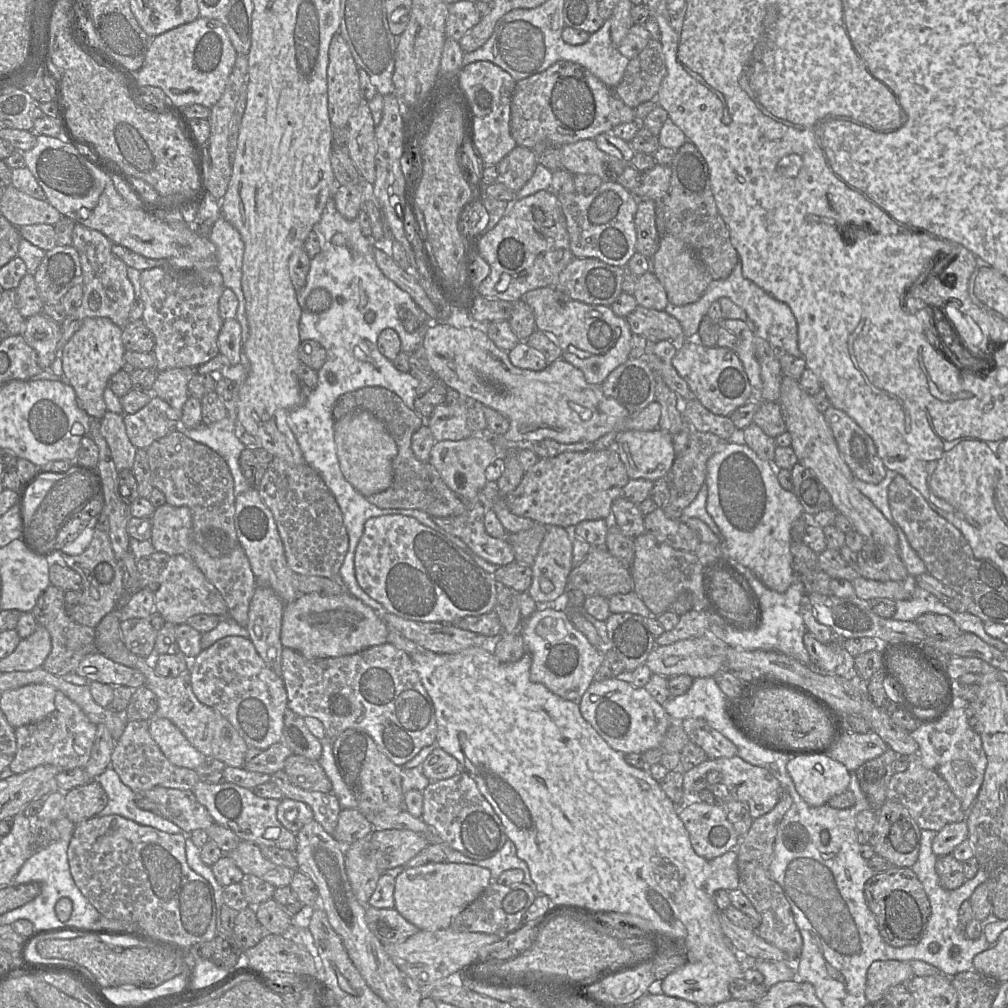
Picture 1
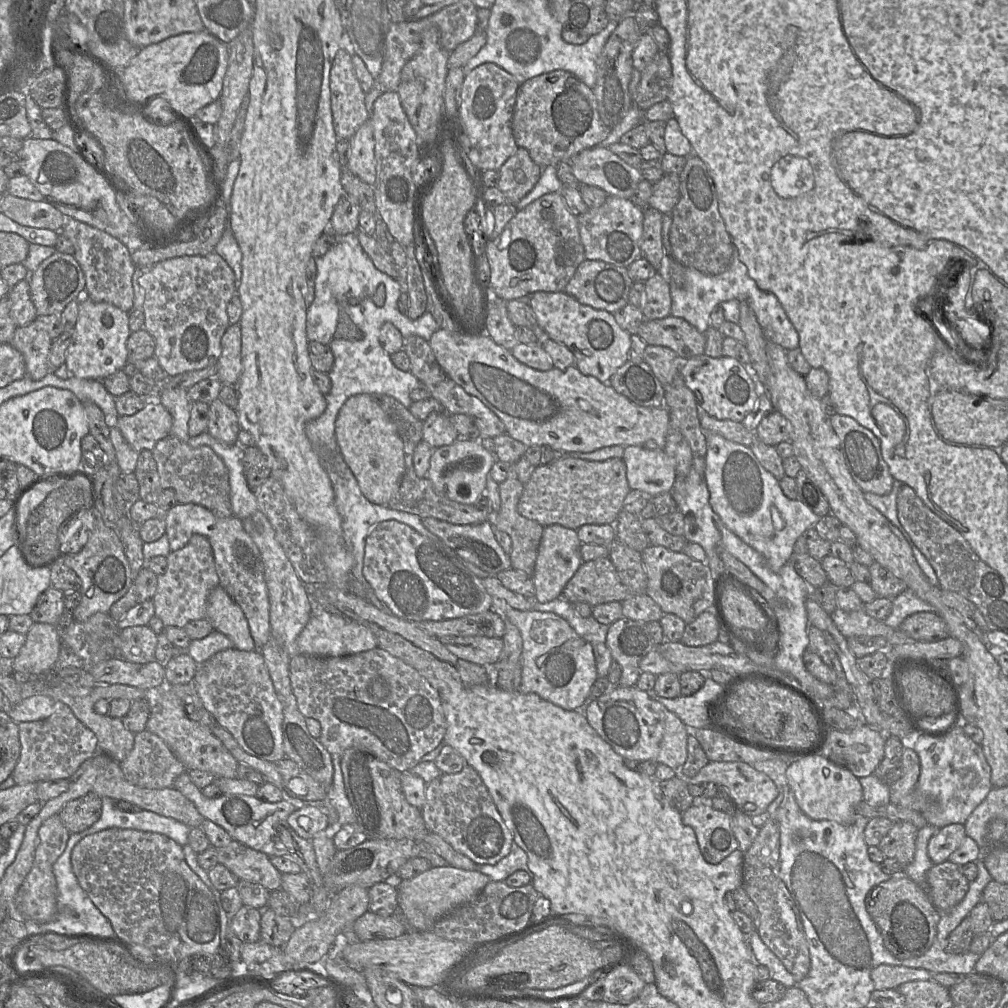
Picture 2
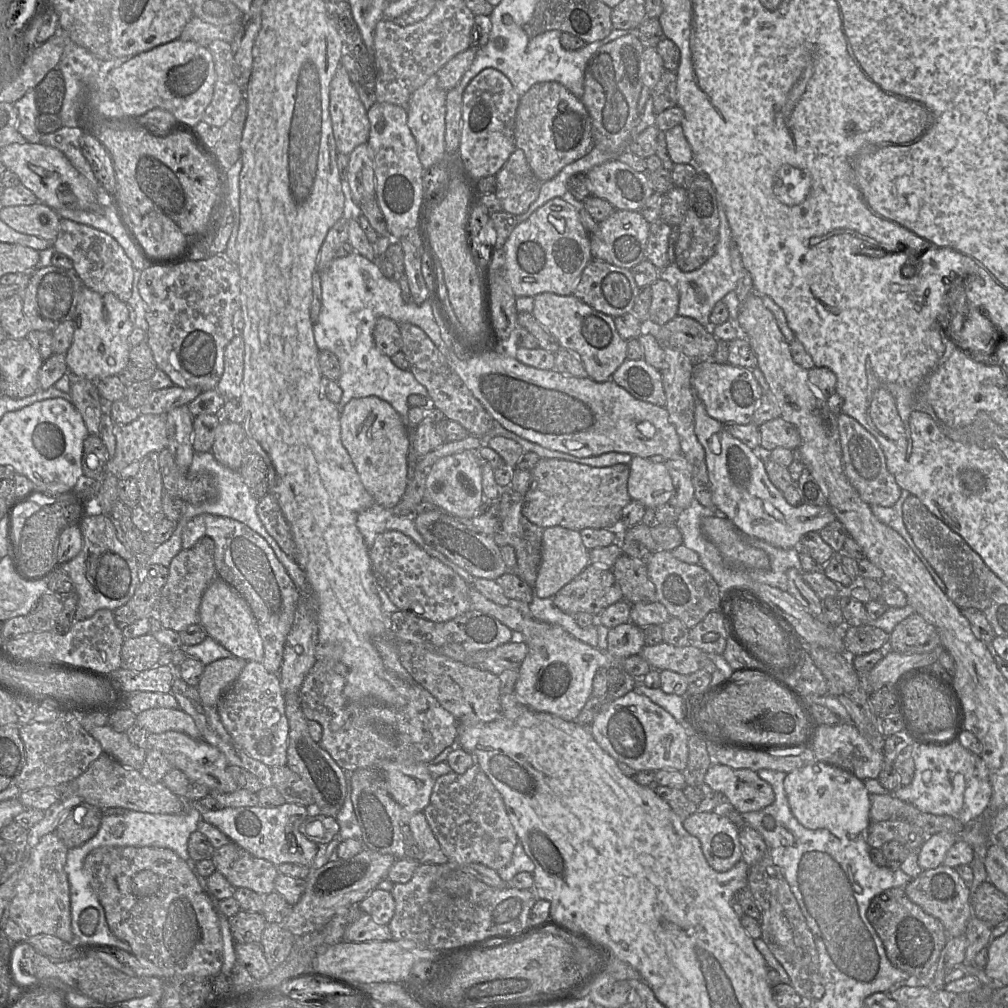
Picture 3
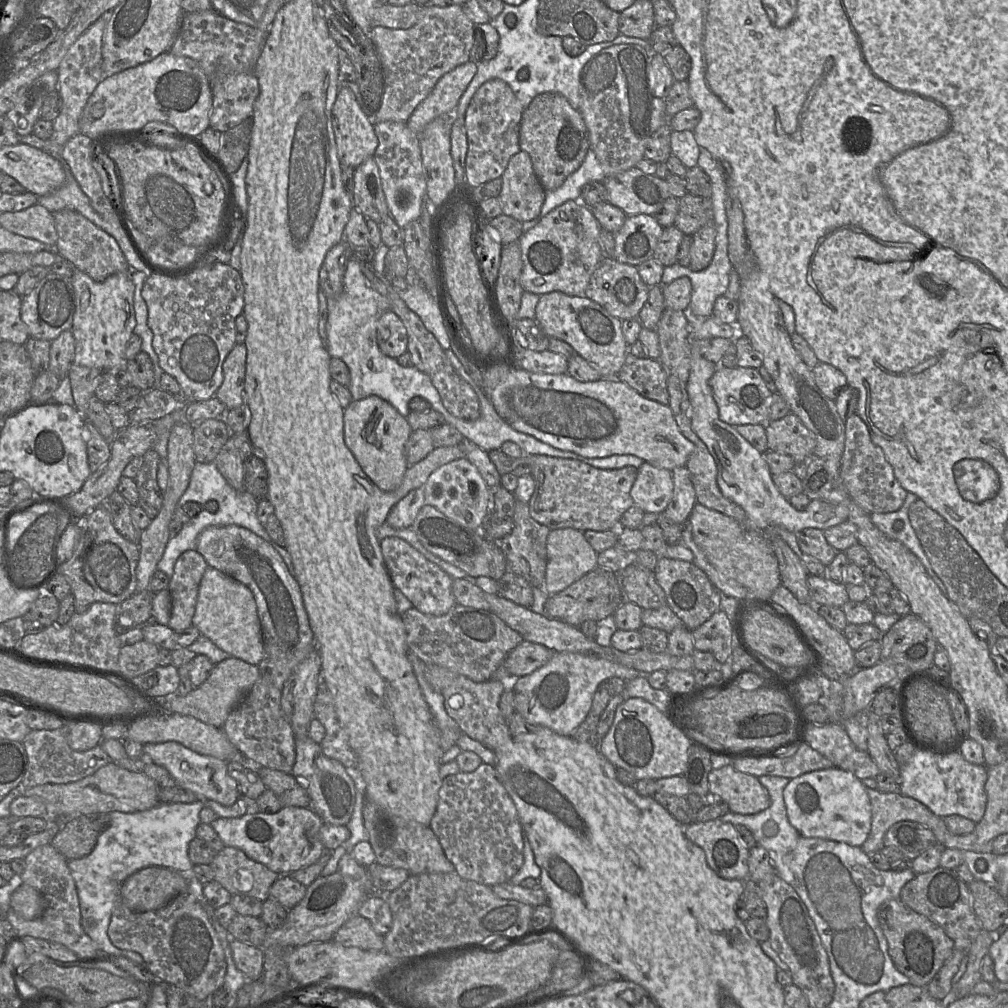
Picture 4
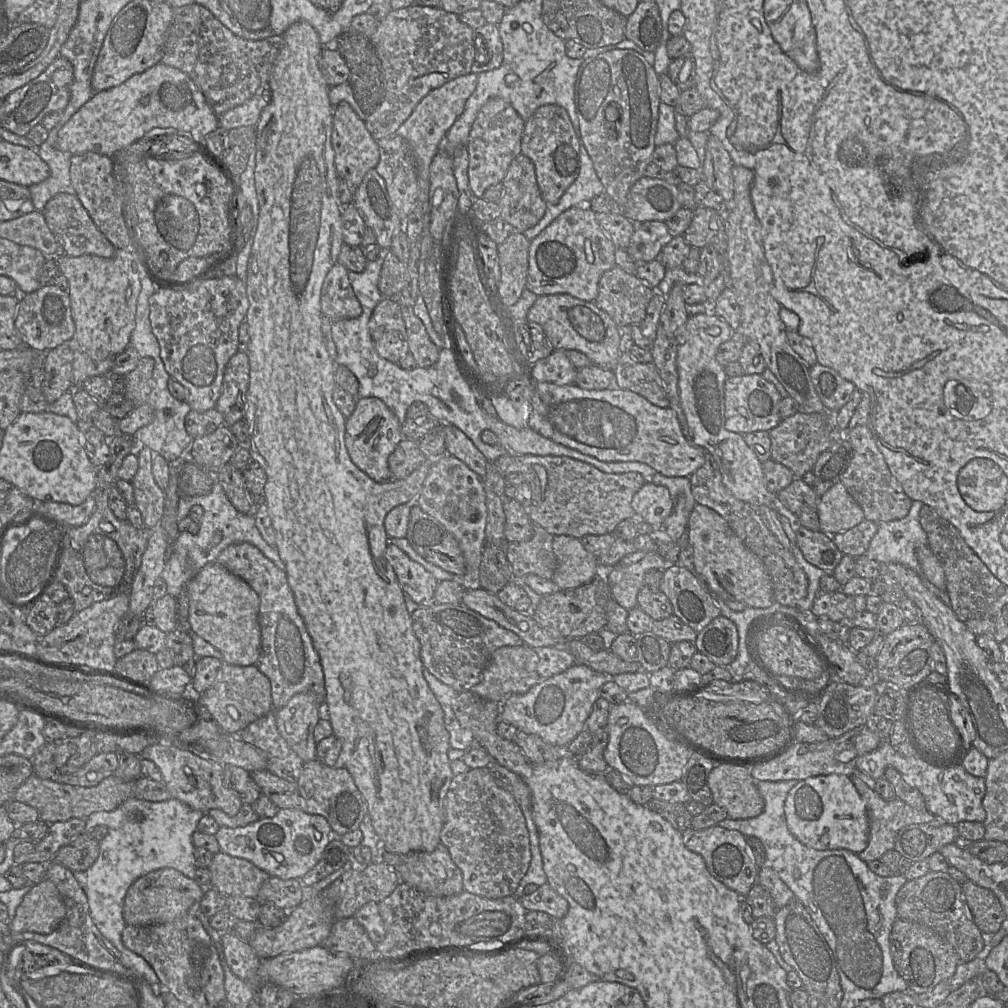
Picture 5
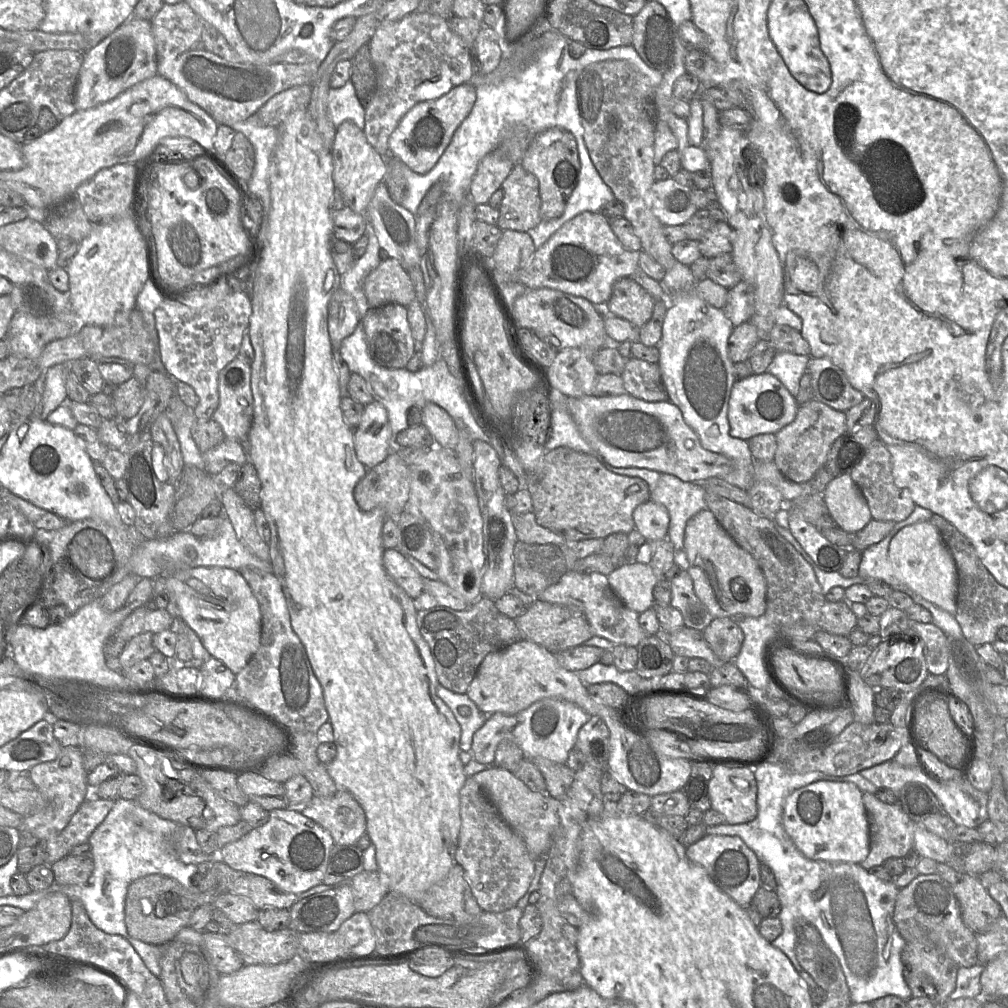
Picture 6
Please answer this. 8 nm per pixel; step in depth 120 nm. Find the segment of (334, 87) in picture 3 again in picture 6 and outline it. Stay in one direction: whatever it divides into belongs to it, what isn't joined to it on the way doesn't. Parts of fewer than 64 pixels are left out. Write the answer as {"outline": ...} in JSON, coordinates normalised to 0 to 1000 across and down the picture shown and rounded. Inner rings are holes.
{"outline":[[[341,120],[333,127],[328,153],[331,185],[339,191],[342,204],[354,211],[362,212],[372,187],[380,180],[384,171],[384,157],[380,157],[365,142],[361,130],[348,120]]]}

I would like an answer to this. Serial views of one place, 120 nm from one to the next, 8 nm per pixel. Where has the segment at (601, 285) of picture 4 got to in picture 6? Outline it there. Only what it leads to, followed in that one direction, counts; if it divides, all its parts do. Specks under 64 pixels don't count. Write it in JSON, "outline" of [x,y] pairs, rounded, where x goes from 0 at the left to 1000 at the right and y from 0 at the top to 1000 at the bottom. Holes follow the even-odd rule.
{"outline":[[[619,275],[609,281],[605,297],[595,307],[635,326],[645,317],[649,302],[649,297],[637,284],[626,275]]]}

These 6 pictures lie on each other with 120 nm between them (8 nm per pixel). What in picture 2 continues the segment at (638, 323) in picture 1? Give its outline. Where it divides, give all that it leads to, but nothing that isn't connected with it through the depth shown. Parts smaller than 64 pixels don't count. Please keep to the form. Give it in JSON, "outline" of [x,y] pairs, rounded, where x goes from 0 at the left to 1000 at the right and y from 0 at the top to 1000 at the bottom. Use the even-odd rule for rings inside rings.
{"outline":[[[665,313],[652,317],[641,316],[630,330],[642,342],[662,344],[678,358],[698,351],[698,331],[677,315]]]}

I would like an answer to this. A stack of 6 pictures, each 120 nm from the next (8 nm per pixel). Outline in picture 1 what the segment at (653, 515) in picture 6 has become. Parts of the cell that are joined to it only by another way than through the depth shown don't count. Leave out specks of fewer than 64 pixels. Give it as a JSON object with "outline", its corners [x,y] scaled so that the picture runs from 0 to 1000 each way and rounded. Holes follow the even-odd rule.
{"outline":[[[655,425],[647,428],[618,428],[609,445],[625,475],[649,478],[661,474],[670,455],[668,434]]]}

